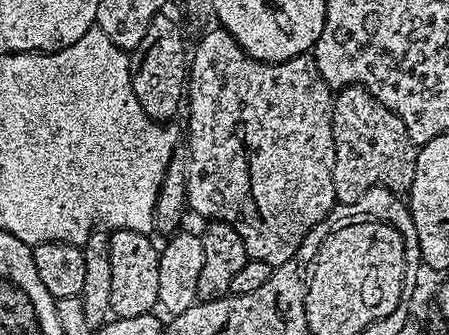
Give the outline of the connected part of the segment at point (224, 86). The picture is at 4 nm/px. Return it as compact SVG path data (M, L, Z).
M213 25L210 31L201 35L197 48L191 51L187 63L187 107L189 103L189 155L185 169L185 198L190 212L206 215L209 221L220 221L231 225L245 246L245 254L249 259L258 259L268 263L270 268L278 267L287 261L299 249L303 237L315 225L328 220L329 210L337 203L337 194L333 184L333 95L325 78L319 73L316 63L308 54L297 55L282 63L262 63L253 59L237 42L231 38L225 28Z

